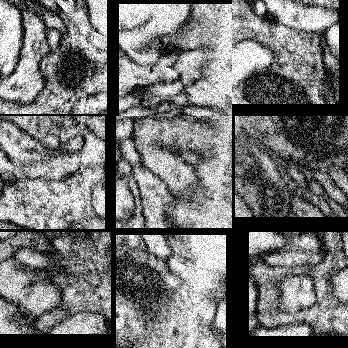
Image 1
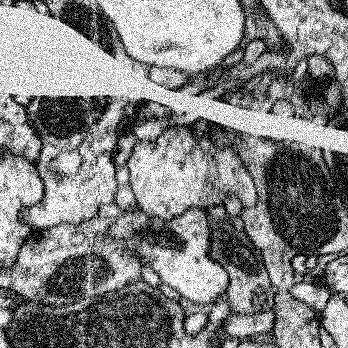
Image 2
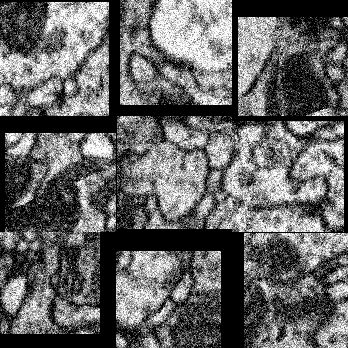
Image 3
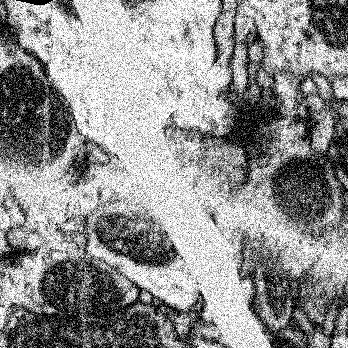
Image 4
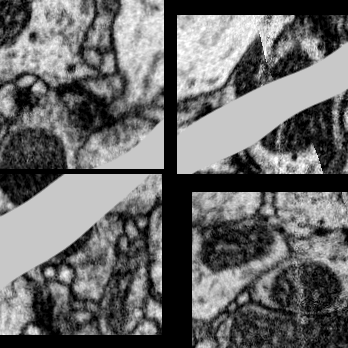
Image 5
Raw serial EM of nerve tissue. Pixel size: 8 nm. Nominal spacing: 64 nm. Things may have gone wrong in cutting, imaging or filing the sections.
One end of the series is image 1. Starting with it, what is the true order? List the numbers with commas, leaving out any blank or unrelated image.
1, 3, 2, 5, 4

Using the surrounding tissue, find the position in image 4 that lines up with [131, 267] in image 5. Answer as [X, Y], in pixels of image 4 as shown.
[258, 248]

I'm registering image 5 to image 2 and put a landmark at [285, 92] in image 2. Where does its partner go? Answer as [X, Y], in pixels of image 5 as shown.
[52, 97]

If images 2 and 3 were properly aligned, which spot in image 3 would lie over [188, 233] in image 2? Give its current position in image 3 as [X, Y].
[157, 223]

